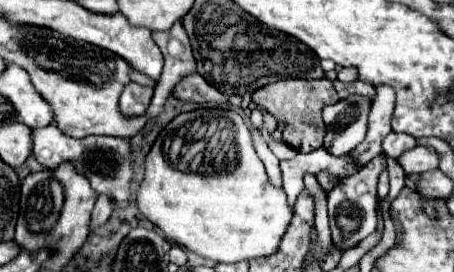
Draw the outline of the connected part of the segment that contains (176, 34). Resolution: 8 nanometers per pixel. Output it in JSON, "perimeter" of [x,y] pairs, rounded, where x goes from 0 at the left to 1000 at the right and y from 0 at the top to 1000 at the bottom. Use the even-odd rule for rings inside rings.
{"perimeter":[[[388,77],[388,99],[370,114],[339,114],[335,136],[361,202],[361,261],[357,261],[357,290],[348,298],[339,327],[335,379],[322,408],[326,452],[344,438],[348,415],[361,401],[361,379],[374,357],[383,305],[392,305],[392,290],[405,290],[410,276],[432,268],[432,232],[427,232],[427,202],[419,180],[419,151],[396,77]],[[379,158],[388,158],[388,173],[374,173]]]}

